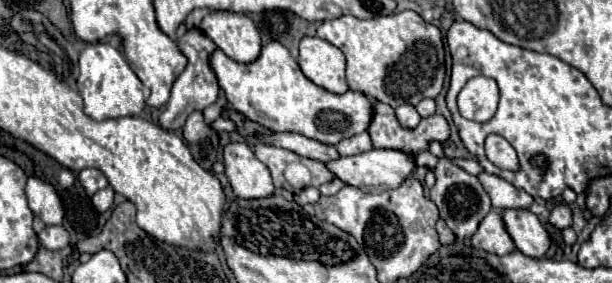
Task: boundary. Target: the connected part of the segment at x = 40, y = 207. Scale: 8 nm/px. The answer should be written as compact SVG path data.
M28 178L26 184L26 198L30 210L42 218L44 224L62 224L64 208L56 194L56 190L38 178Z

